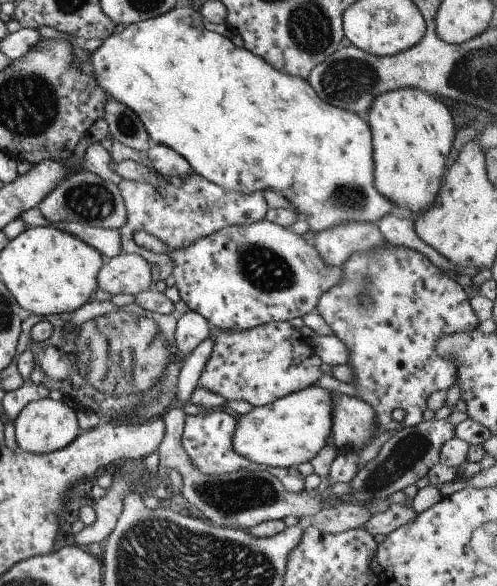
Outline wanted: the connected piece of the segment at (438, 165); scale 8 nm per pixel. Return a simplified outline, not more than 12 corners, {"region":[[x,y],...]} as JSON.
{"region":[[406,87],[375,96],[378,192],[422,214],[454,154],[450,110]]}

